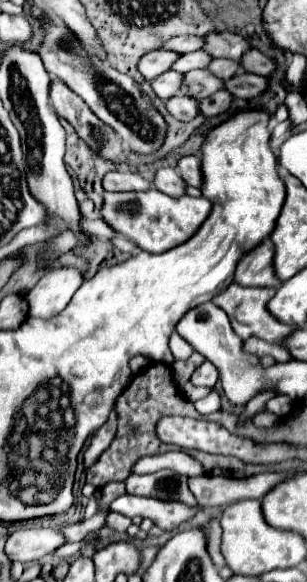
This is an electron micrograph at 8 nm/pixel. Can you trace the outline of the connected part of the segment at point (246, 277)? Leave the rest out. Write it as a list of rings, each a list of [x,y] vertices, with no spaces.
[[[263,239],[257,247],[247,251],[235,269],[235,283],[243,287],[263,287],[263,285],[275,285],[279,287],[279,279],[273,271],[273,243],[271,239]]]

